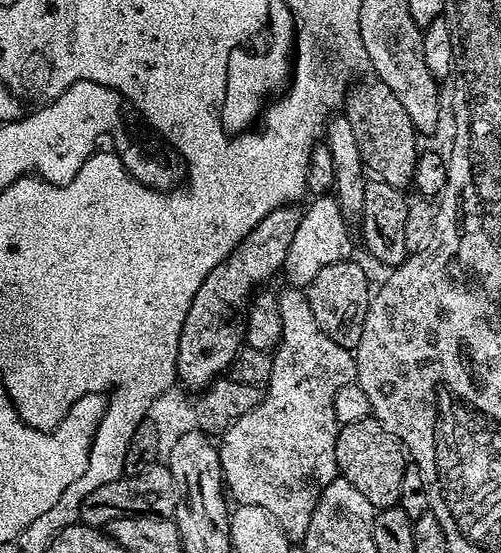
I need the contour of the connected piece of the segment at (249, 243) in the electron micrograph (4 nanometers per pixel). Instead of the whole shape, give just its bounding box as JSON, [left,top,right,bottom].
[176,204,303,392]

